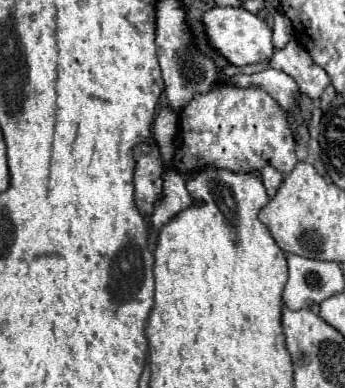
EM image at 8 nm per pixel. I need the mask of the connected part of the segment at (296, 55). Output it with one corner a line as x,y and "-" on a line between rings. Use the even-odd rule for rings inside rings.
291,40
283,50
275,50
269,66
289,74
309,98
319,98
329,84
327,72
313,62
311,54
297,40

